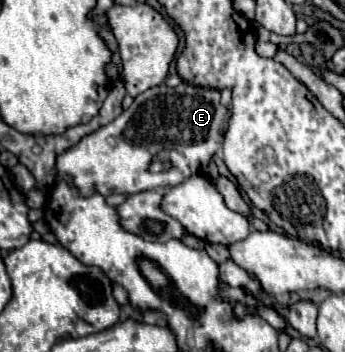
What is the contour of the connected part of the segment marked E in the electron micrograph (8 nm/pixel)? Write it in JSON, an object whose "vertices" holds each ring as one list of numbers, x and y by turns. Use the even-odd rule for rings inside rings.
{"vertices":[[181,82,177,88,169,88,165,84,149,88,147,92,137,96,135,102,127,110,123,110,121,116,117,116,113,122,101,126,99,130,91,132,89,136,81,138,75,146,59,154,55,160,55,180,69,182,73,188,77,188,79,196,137,194,145,190,175,186,189,178,191,174,203,172,213,154,217,152,221,130,227,128,229,120,229,110,221,106,219,98,221,98,219,90,191,86,187,82],[153,160,171,160,173,168,167,172,153,174,147,170]]}

